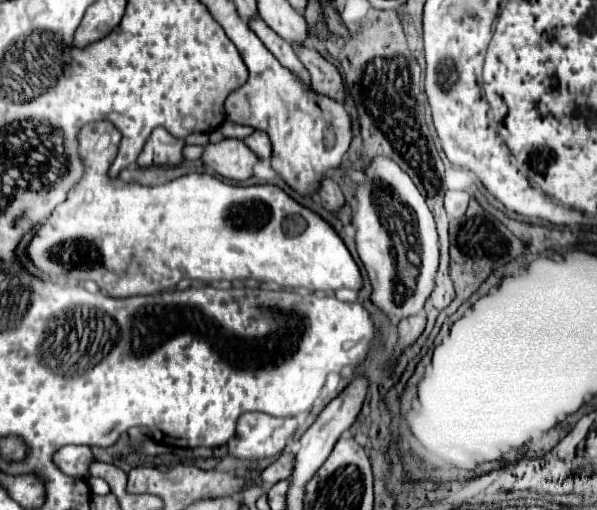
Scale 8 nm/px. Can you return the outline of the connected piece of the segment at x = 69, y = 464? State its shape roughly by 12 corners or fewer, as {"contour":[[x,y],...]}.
{"contour":[[63,446],[55,464],[65,474],[87,478],[93,454],[87,446]]}

